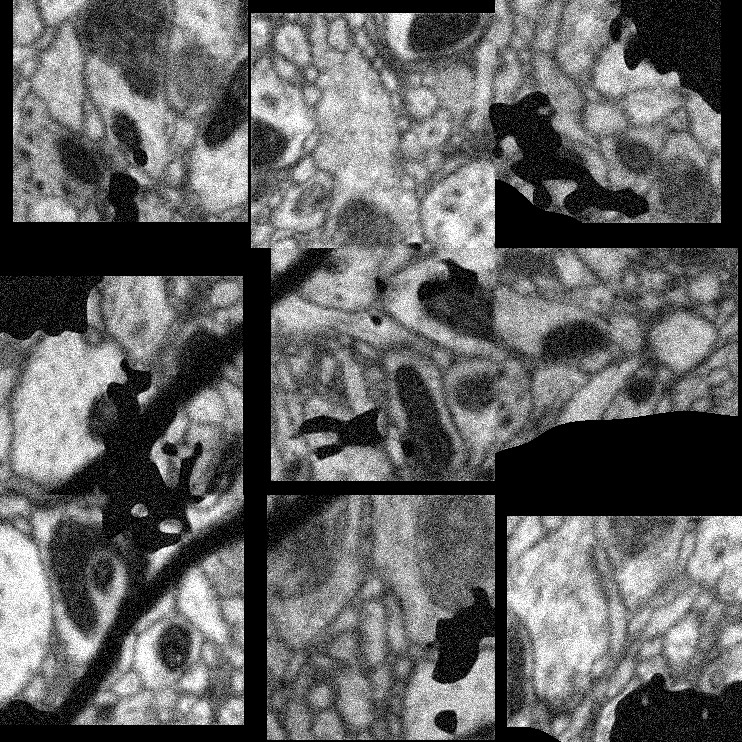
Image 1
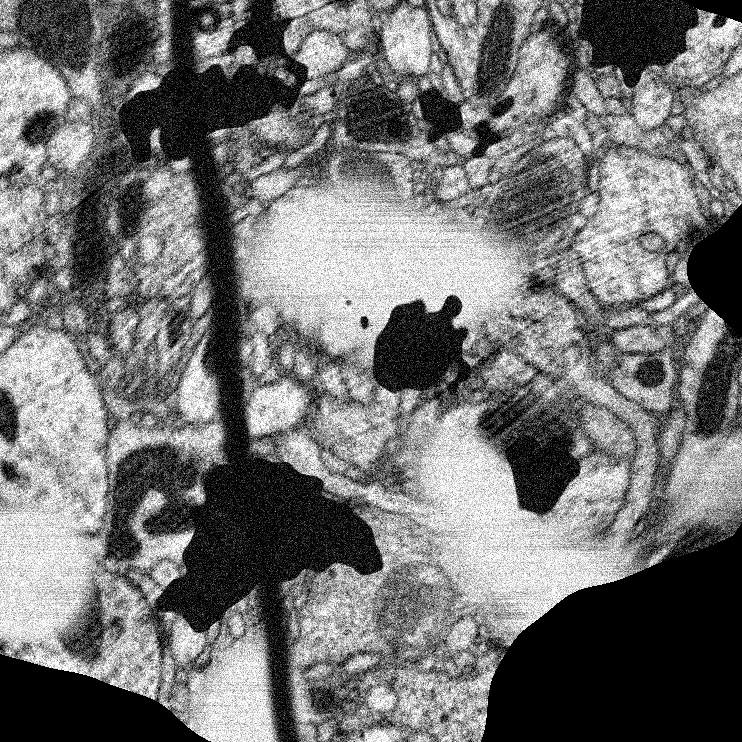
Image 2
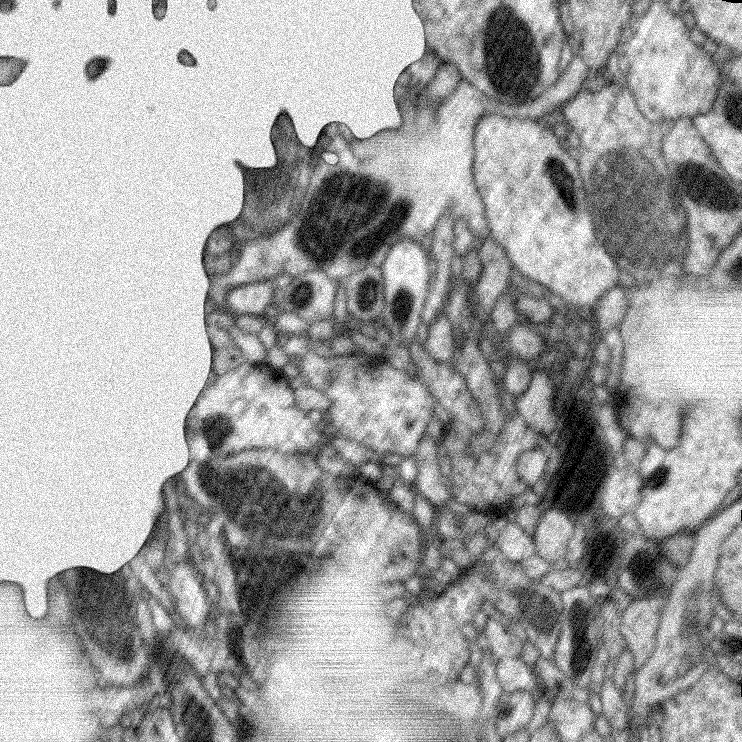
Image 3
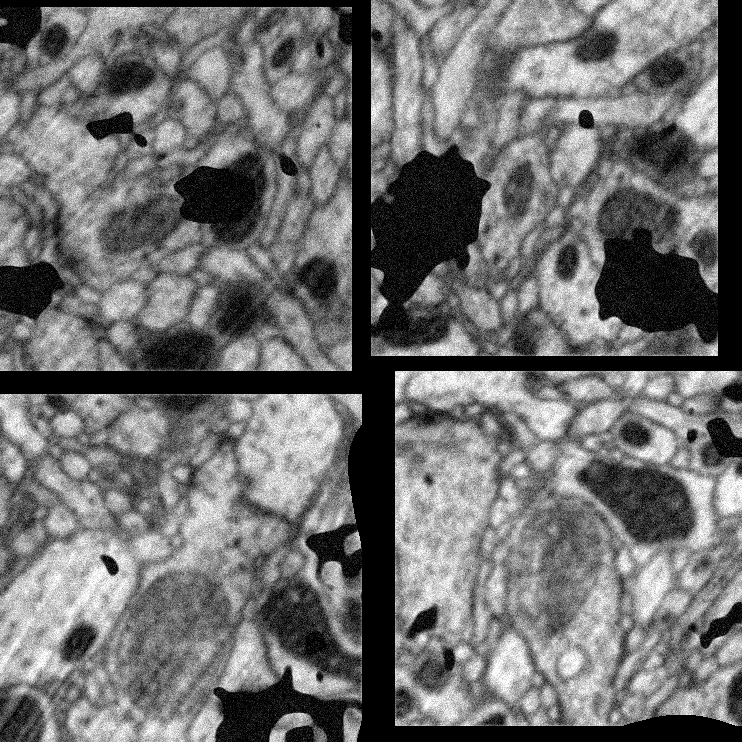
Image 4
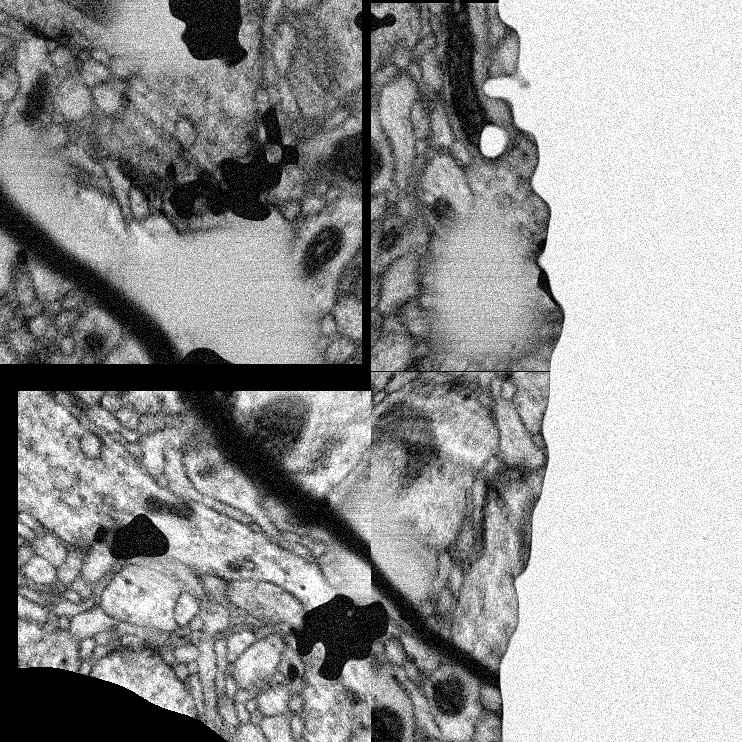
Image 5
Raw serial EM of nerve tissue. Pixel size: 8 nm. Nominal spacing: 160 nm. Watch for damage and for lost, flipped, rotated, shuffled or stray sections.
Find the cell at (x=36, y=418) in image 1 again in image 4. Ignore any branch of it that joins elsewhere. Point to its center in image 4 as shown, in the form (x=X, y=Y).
(x=293, y=440)

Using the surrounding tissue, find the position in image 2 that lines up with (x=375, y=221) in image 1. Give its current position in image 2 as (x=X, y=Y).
(x=520, y=244)

